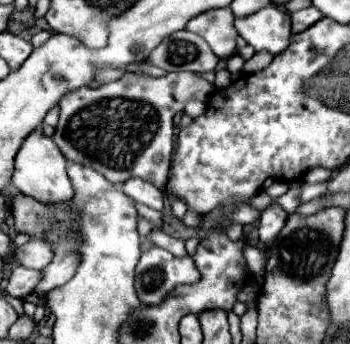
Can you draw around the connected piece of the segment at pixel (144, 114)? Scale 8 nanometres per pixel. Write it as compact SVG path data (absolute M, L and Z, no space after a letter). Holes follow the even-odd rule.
M125 72L115 82L77 88L63 96L53 142L61 152L67 152L67 160L101 172L115 186L121 186L127 178L143 178L165 190L173 154L173 116L183 112L187 100L207 102L211 92L213 84L193 72L163 78ZM61 102L67 102L67 110Z

